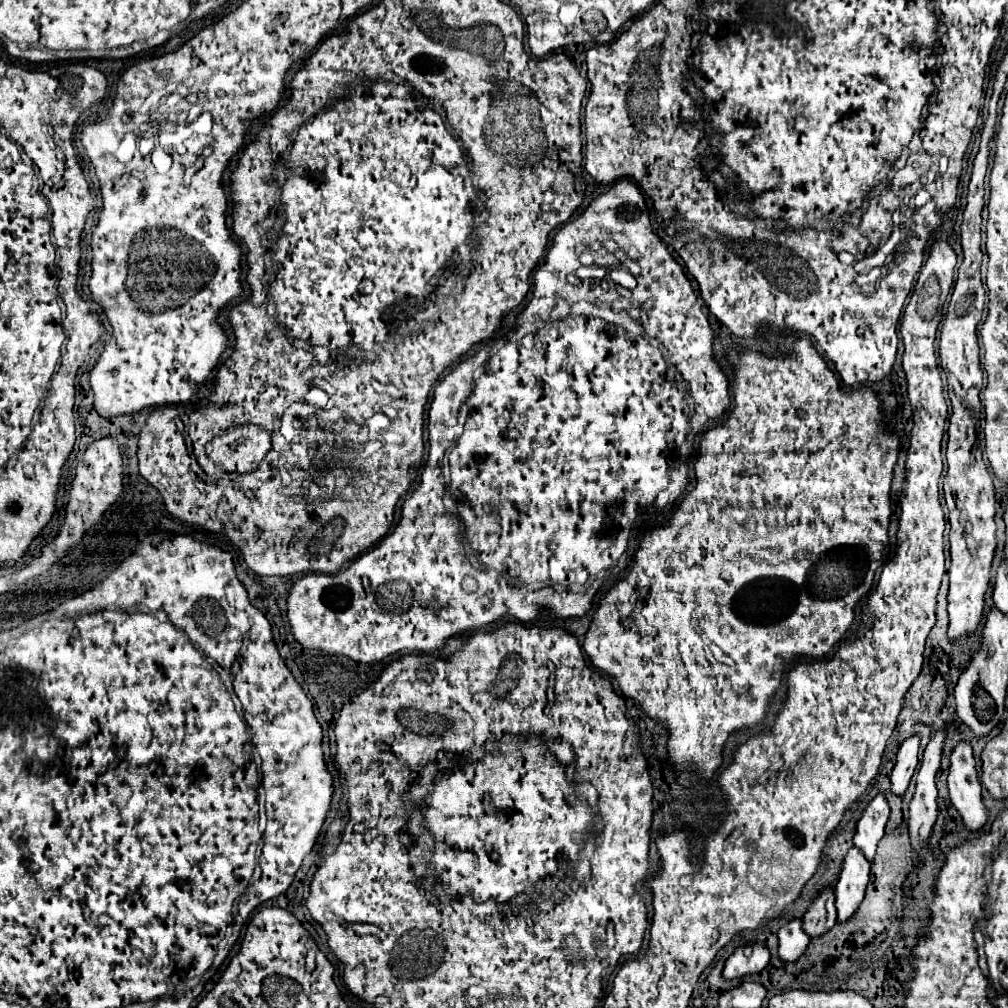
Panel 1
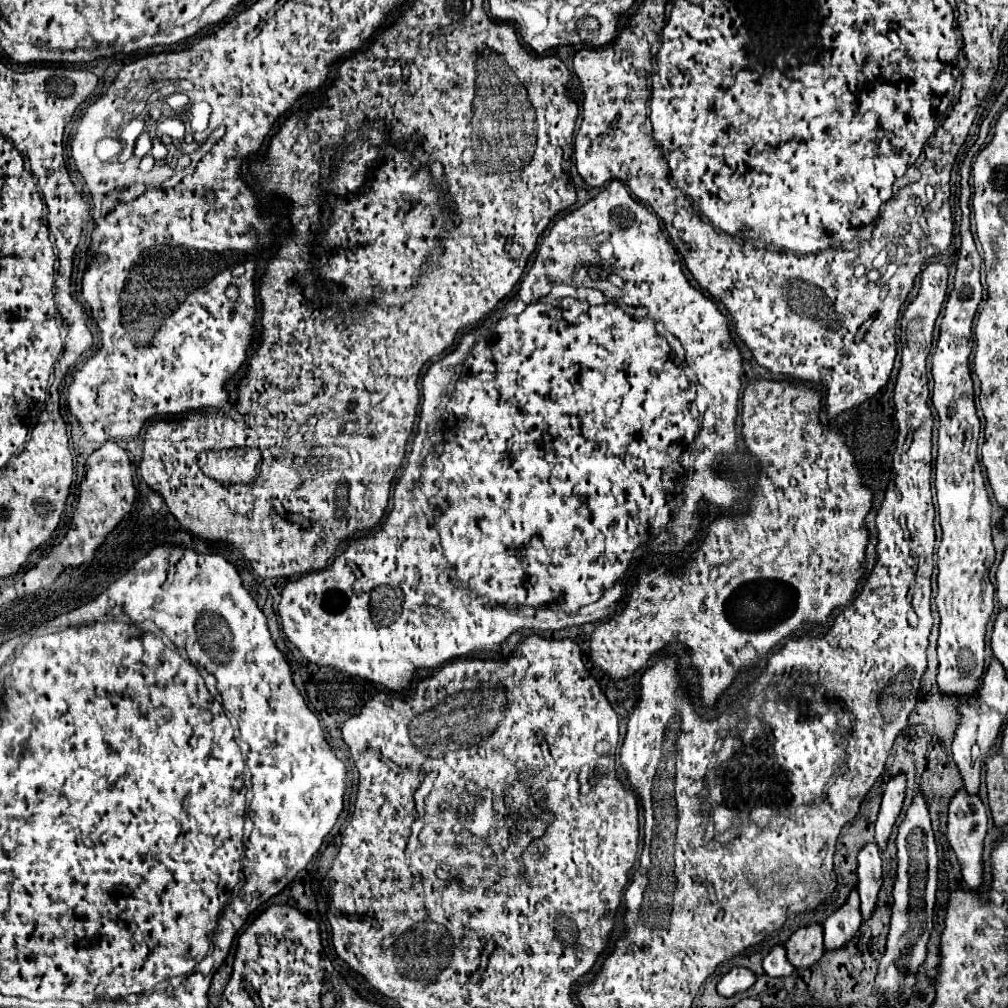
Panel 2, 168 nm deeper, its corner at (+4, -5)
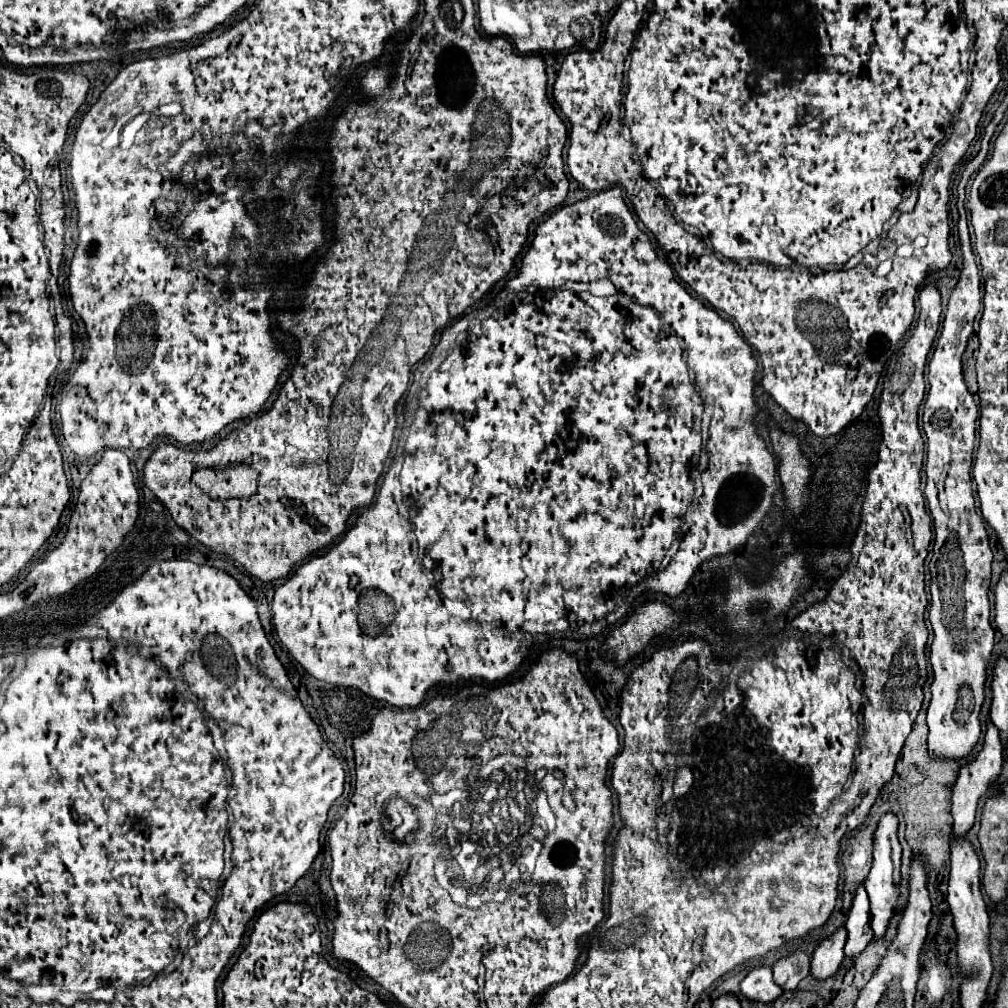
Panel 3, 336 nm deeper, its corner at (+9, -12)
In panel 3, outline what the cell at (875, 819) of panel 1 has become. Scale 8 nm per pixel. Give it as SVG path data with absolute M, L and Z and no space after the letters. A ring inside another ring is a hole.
M863 884L857 886L845 926L849 932L845 944L845 956L855 956L873 940L873 930L869 928L869 896Z

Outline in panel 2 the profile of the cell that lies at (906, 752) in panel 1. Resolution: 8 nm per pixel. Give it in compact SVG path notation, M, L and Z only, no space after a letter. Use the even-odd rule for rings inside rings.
M896 775L890 779L884 795L882 795L882 805L880 813L876 819L876 845L880 851L886 849L886 841L892 833L892 827L902 811L902 801L904 801L904 789L906 789L906 777Z

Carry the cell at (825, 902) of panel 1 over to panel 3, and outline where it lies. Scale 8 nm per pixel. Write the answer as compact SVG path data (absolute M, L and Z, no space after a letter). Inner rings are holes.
M795 950L787 958L779 958L773 964L773 978L783 990L795 990L797 984L809 976L811 956L803 950Z

